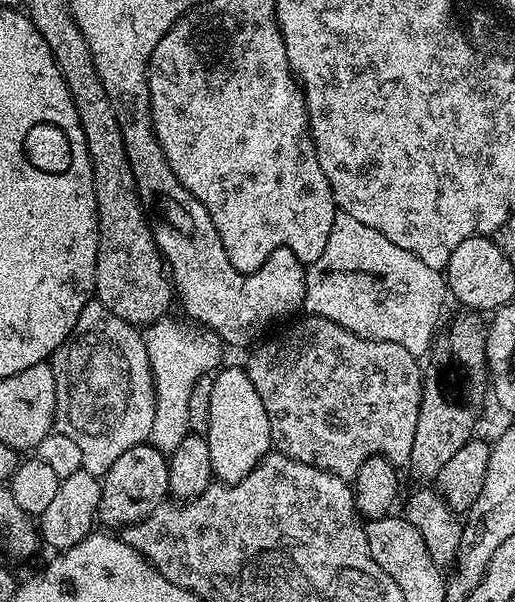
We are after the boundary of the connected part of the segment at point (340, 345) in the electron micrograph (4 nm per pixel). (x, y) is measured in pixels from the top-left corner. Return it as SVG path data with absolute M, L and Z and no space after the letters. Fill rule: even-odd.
M307 315L304 318L304 321L299 321L296 325L289 326L284 333L277 334L272 341L264 340L258 346L260 349L245 362L249 379L253 379L253 387L257 387L257 395L261 395L261 403L265 403L265 415L269 415L272 446L278 452L284 453L289 459L297 459L301 463L309 463L321 471L329 471L333 475L344 479L355 478L361 463L370 457L383 457L396 467L406 466L411 459L413 434L417 432L417 415L423 398L425 373L424 370L419 370L420 362L413 355L409 355L409 351L405 351L405 347L401 347L397 343L370 341L364 337L358 337L356 333L350 333L345 327L341 327L324 317Z

